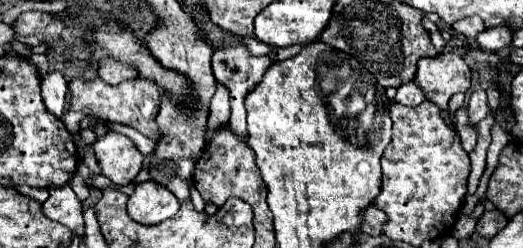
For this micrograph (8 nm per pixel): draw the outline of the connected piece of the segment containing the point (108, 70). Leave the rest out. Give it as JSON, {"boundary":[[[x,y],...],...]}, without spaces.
{"boundary":[[[100,60],[100,62],[98,62],[98,76],[100,76],[104,82],[116,86],[116,84],[120,84],[120,82],[124,82],[124,80],[136,78],[138,74],[136,74],[136,70],[132,70],[130,66],[124,66],[124,64],[120,64],[120,62]]]}

